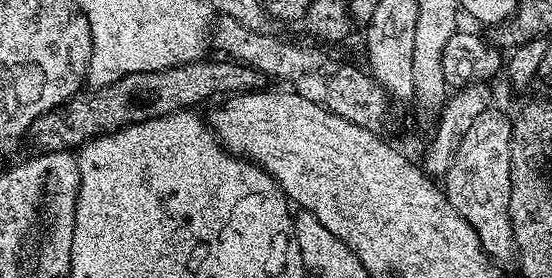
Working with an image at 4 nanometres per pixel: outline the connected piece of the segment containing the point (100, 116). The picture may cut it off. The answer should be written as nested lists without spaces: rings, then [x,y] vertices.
[[[202,59],[192,61],[189,65],[176,65],[170,69],[163,69],[156,73],[132,73],[131,75],[119,79],[110,85],[102,85],[94,88],[93,93],[82,91],[70,101],[52,109],[50,113],[45,113],[33,124],[31,138],[43,153],[60,153],[62,151],[73,151],[93,140],[94,137],[101,137],[105,133],[114,133],[116,129],[126,129],[129,125],[137,125],[140,121],[149,121],[153,117],[162,117],[168,113],[178,113],[180,109],[197,107],[200,101],[205,101],[208,97],[213,97],[216,93],[220,95],[232,95],[234,93],[244,93],[246,91],[257,91],[262,88],[262,74],[250,65],[242,65],[241,62],[232,59],[217,59],[221,61],[209,61]]]

